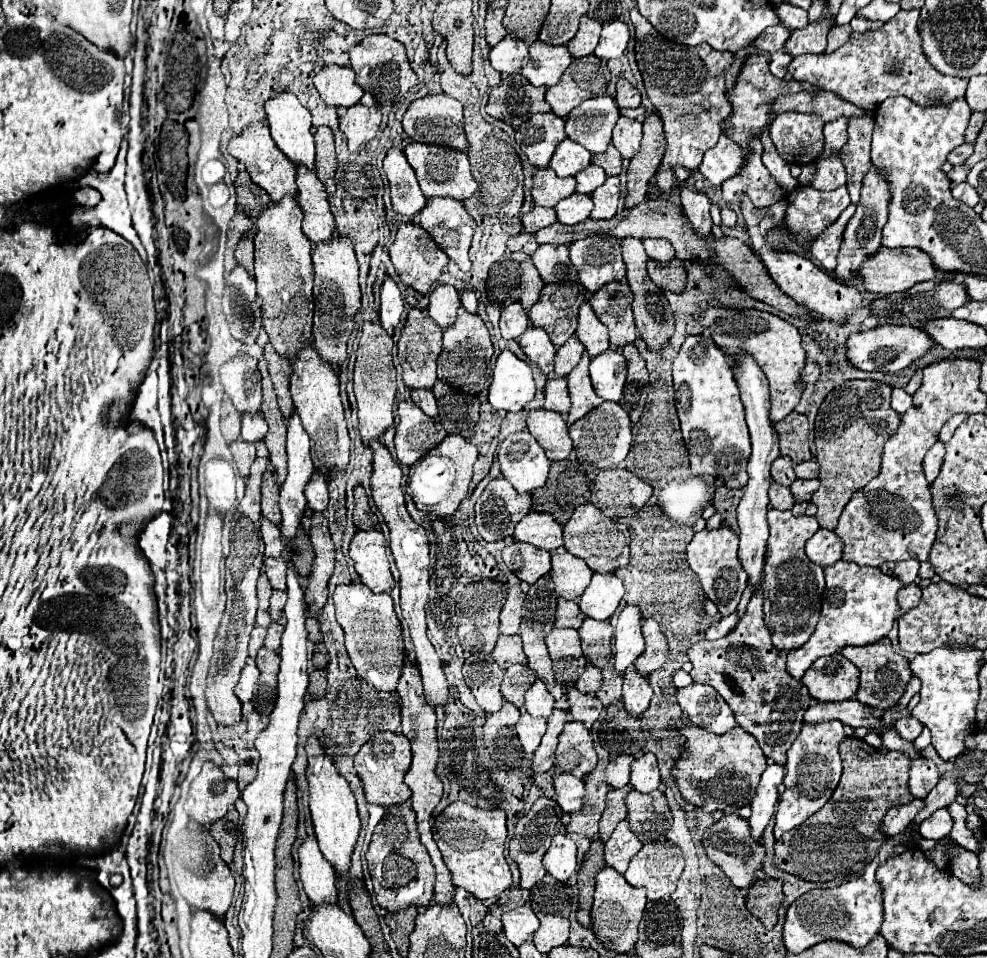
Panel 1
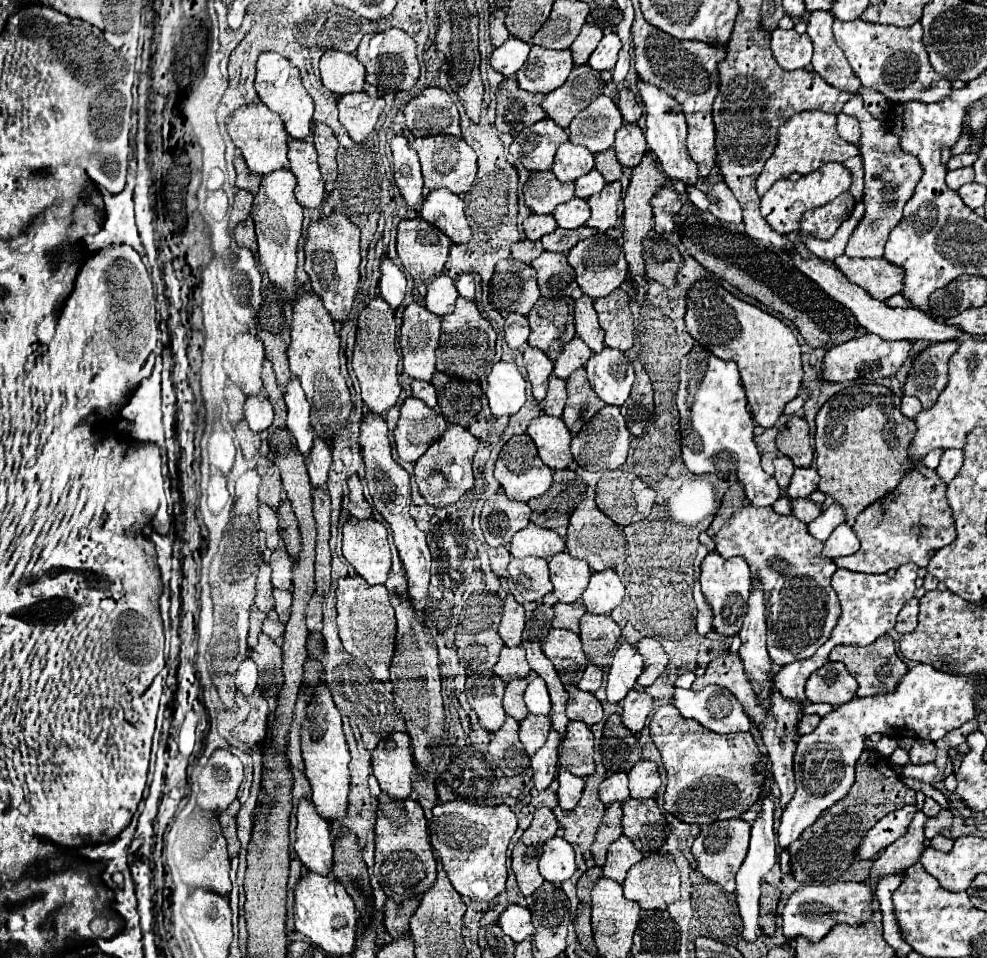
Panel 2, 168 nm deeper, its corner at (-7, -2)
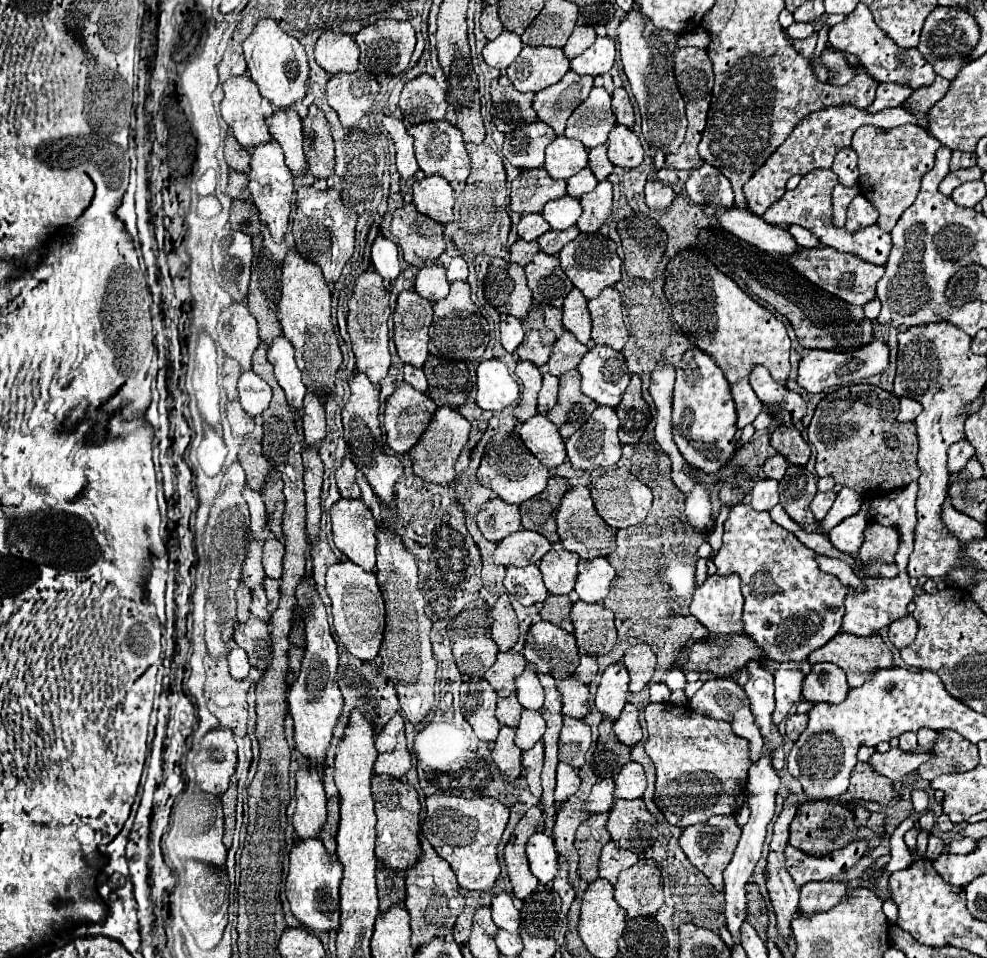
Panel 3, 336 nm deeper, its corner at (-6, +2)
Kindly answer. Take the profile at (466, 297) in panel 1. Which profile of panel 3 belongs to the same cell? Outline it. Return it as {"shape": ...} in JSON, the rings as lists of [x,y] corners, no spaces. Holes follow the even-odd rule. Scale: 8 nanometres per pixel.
{"shape":[[[453,257],[451,265],[447,267],[447,279],[453,281],[467,281],[467,263],[463,257]]]}

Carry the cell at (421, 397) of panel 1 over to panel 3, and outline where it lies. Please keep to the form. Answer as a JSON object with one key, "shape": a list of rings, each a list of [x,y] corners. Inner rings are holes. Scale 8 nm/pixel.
{"shape":[[[405,365],[403,371],[405,371],[403,375],[405,375],[405,381],[407,381],[407,383],[411,383],[417,391],[427,393],[427,379],[425,379],[423,369],[417,369],[417,367],[413,367],[413,365]]]}

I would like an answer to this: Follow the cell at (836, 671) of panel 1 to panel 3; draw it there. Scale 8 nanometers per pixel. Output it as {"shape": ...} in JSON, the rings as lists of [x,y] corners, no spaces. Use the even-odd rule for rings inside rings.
{"shape":[[[833,663],[813,665],[803,681],[803,697],[811,703],[841,703],[847,691],[845,671]]]}

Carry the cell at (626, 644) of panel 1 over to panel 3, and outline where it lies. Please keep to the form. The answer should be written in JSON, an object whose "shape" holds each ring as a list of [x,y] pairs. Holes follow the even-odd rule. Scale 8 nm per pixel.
{"shape":[[[615,663],[605,669],[595,693],[595,707],[599,713],[603,713],[603,717],[617,721],[621,709],[627,703],[627,685],[629,673],[623,663]]]}

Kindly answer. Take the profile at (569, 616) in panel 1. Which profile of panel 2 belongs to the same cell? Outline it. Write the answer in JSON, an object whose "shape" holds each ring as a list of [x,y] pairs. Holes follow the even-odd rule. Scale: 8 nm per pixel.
{"shape":[[[582,601],[578,603],[556,603],[554,605],[554,619],[552,625],[560,629],[570,629],[574,633],[580,631],[580,617],[586,613],[586,607]]]}

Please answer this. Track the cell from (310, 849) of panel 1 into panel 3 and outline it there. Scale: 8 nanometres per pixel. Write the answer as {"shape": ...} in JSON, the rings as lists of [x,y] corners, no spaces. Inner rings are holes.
{"shape":[[[299,767],[297,771],[297,789],[295,789],[295,813],[293,813],[293,825],[295,833],[301,839],[319,837],[323,823],[325,823],[325,789],[323,779],[317,769],[311,767]]]}

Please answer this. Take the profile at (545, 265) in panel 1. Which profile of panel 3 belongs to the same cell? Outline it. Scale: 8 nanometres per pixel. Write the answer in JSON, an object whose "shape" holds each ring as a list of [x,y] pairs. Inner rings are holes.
{"shape":[[[543,251],[531,259],[531,263],[525,267],[525,275],[533,301],[541,305],[555,305],[561,309],[563,299],[573,289],[573,283],[559,267],[559,259],[555,255],[545,255]]]}

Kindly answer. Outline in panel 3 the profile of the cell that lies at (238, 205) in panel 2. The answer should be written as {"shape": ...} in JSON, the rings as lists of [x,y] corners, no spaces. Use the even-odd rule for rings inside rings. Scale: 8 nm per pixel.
{"shape":[[[229,171],[229,183],[227,183],[227,195],[229,197],[237,197],[237,199],[249,199],[251,193],[247,189],[247,173],[239,173],[239,171]]]}

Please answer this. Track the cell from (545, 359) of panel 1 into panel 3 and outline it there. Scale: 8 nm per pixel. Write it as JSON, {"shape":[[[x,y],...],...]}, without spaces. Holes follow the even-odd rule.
{"shape":[[[519,361],[517,363],[517,377],[521,383],[523,393],[535,393],[535,413],[537,413],[537,393],[541,389],[541,371],[529,363],[529,361]]]}

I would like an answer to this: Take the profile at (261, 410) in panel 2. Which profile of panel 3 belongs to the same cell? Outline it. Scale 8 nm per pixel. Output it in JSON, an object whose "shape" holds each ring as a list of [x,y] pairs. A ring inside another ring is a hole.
{"shape":[[[251,369],[241,373],[237,391],[243,409],[253,417],[263,413],[271,403],[271,387],[261,377],[257,377],[257,373],[253,373]]]}

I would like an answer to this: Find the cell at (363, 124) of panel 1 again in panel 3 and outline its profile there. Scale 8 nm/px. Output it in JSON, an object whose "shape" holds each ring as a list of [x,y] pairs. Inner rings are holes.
{"shape":[[[365,69],[353,73],[335,73],[327,81],[327,101],[339,113],[343,127],[353,127],[371,107],[379,83]]]}

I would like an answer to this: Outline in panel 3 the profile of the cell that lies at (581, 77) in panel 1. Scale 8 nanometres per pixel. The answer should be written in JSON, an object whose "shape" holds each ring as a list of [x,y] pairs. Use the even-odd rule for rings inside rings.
{"shape":[[[569,71],[559,83],[535,93],[533,109],[537,119],[547,123],[555,135],[563,135],[567,117],[585,101],[591,87],[593,77],[581,77]]]}

